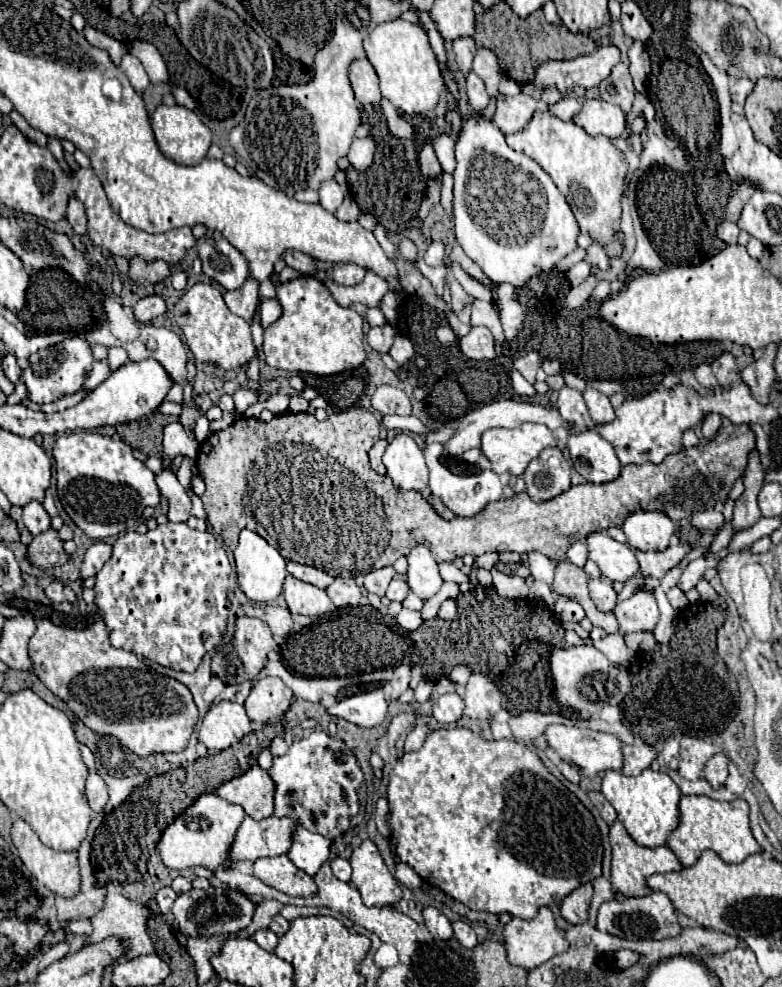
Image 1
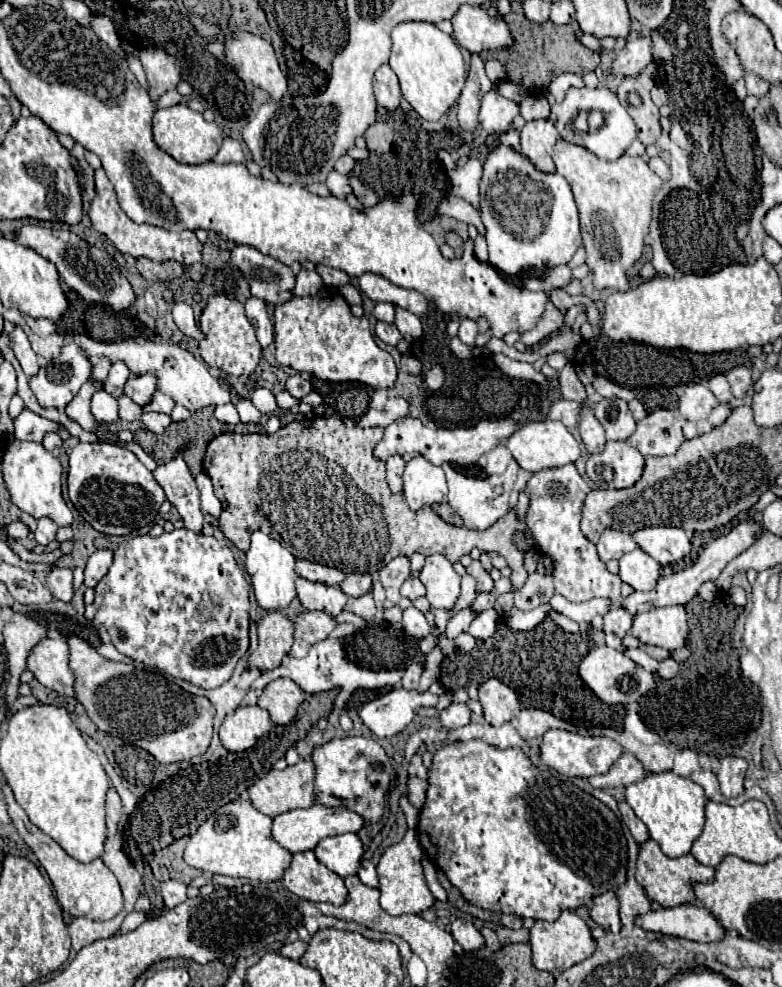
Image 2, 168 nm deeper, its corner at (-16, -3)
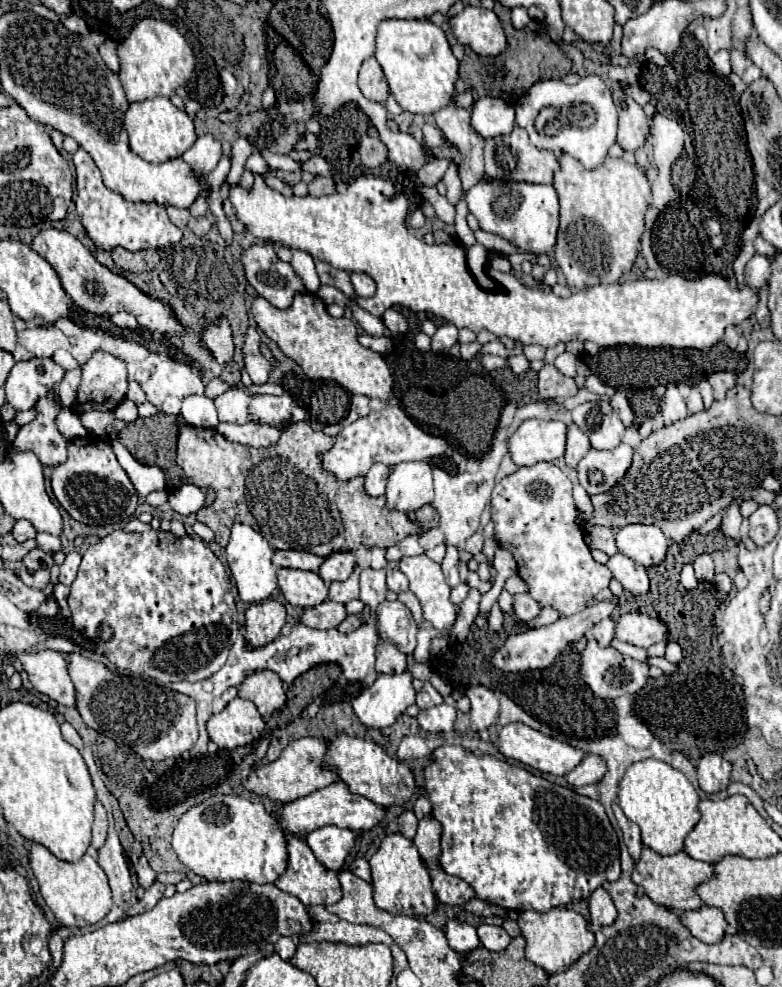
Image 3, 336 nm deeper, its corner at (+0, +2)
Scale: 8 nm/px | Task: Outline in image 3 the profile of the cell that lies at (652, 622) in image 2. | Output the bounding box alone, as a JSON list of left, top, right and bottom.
[616,612,668,648]

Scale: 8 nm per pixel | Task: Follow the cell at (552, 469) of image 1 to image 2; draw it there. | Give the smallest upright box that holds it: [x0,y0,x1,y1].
[526,465,620,601]

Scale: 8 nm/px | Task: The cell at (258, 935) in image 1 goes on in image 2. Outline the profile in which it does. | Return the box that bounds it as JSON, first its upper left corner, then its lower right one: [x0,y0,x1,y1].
[282,941,306,961]

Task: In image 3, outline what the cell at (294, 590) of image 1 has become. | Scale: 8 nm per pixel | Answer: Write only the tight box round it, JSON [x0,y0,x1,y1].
[278,568,328,608]

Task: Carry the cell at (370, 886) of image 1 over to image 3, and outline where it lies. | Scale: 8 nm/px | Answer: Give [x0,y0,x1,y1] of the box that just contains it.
[370,832,436,914]

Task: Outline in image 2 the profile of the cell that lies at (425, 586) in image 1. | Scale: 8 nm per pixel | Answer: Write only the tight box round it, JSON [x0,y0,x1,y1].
[420,555,460,609]

